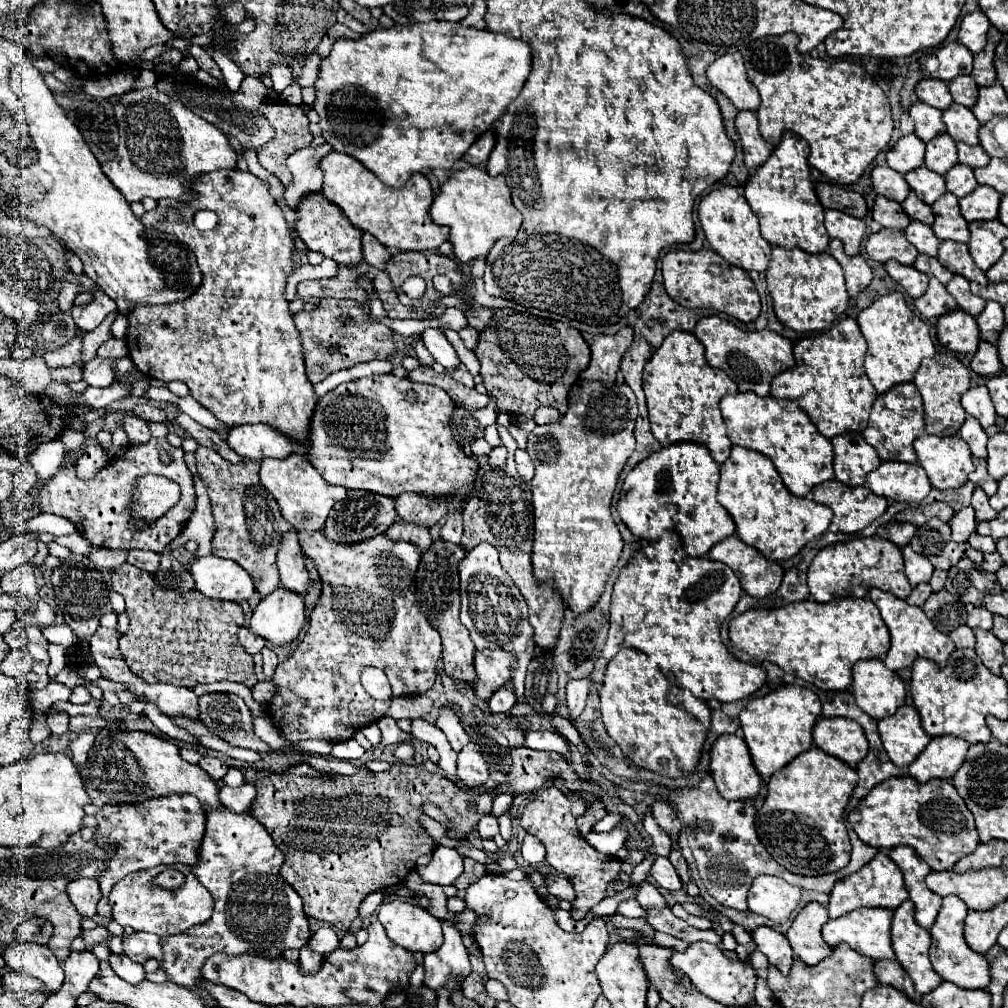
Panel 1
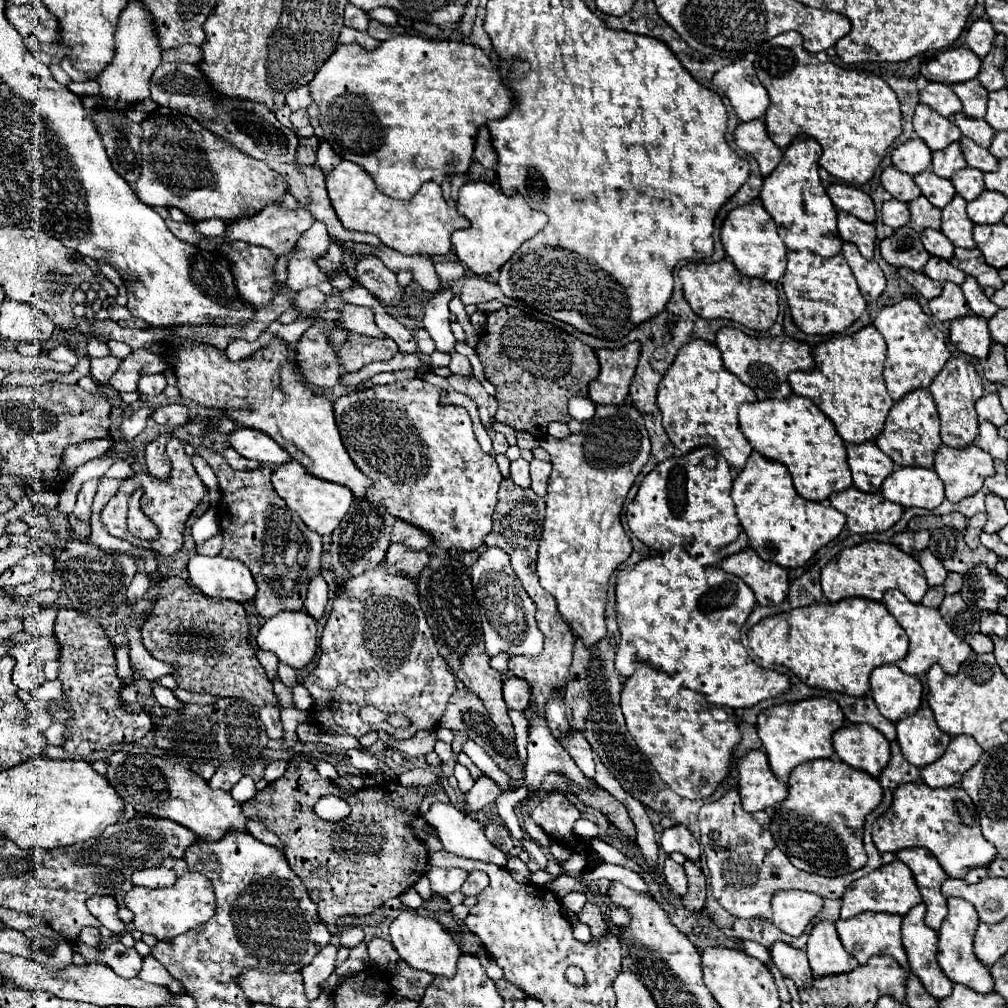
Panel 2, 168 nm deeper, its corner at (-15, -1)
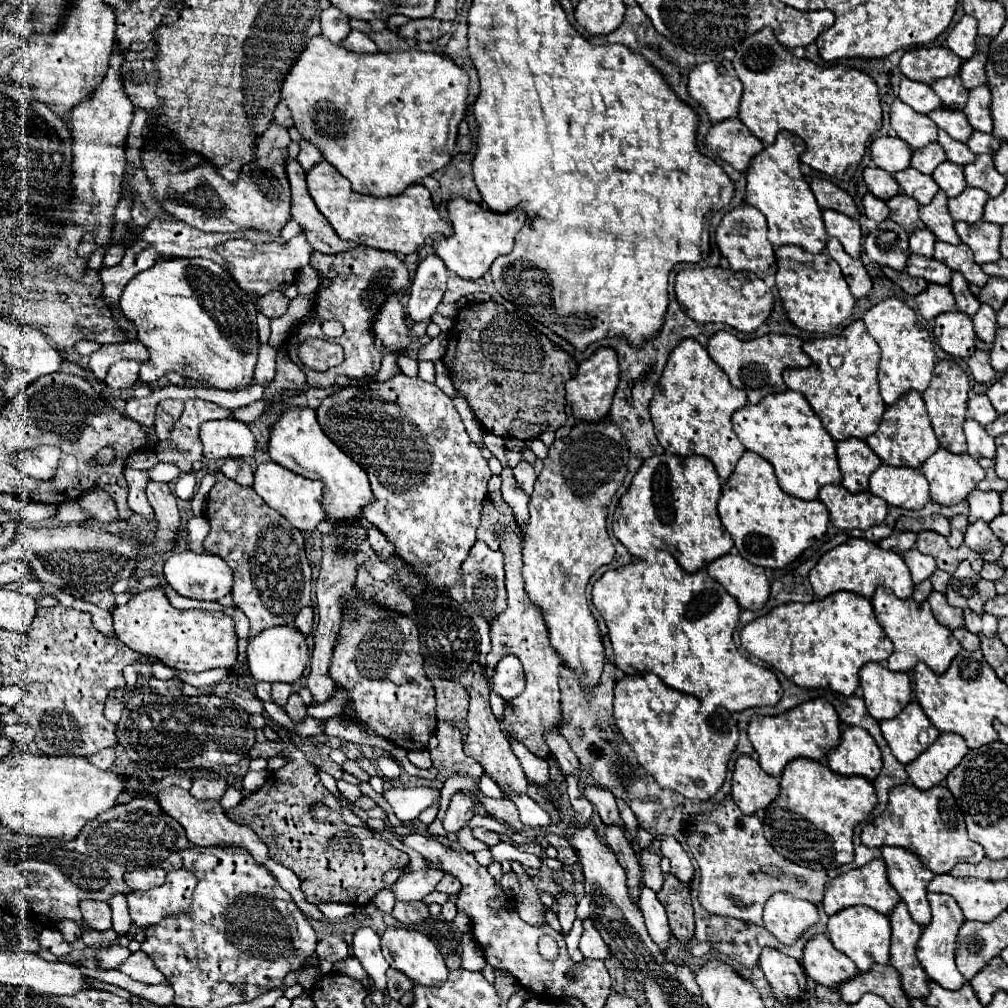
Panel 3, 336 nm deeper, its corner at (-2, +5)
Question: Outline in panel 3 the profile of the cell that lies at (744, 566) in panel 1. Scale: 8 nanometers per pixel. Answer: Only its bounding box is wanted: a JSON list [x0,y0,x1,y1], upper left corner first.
[705,555,769,609]

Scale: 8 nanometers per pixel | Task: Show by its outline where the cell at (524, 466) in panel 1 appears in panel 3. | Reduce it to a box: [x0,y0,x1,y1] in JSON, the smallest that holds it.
[513,461,537,495]

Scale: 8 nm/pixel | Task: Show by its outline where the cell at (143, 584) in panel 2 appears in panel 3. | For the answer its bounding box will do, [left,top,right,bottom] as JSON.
[81,589,115,611]

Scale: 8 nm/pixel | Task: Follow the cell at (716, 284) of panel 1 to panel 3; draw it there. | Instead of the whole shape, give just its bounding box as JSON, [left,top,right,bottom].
[675,267,771,333]

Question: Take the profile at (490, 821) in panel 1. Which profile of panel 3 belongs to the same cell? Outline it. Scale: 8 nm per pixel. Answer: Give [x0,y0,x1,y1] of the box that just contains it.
[475,827,501,847]

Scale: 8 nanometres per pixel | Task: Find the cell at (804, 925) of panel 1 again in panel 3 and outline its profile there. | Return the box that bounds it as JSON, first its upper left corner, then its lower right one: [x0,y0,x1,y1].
[801,933,859,989]

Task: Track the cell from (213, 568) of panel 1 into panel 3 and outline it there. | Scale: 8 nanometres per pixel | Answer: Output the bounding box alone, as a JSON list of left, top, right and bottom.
[165,551,233,601]

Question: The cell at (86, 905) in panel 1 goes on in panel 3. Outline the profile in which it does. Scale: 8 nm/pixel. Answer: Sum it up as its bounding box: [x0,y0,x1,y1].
[79,901,111,931]

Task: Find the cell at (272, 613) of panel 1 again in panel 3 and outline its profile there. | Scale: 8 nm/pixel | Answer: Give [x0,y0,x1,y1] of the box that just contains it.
[247,625,309,683]

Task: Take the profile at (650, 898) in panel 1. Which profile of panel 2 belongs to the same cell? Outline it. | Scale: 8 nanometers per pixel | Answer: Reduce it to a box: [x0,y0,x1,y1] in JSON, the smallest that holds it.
[592,837,642,873]

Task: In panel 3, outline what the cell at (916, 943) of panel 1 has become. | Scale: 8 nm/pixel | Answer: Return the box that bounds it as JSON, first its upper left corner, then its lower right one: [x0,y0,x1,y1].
[891,903,929,999]

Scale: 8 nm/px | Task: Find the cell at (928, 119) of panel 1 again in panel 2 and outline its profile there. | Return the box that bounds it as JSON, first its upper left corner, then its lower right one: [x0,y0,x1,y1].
[914,105,960,149]

